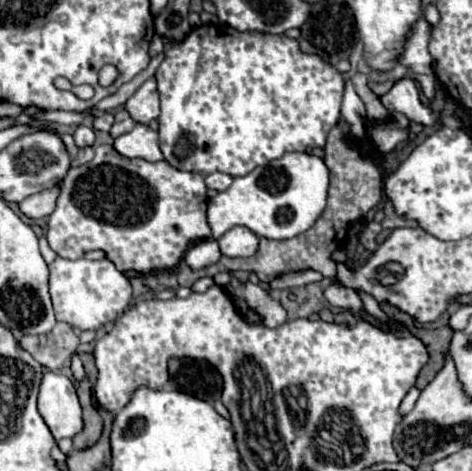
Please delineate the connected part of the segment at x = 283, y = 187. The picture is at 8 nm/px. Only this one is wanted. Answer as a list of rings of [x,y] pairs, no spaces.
[[[290,152],[266,166],[258,166],[242,178],[234,178],[228,190],[218,192],[208,202],[208,226],[216,240],[230,230],[230,226],[248,226],[256,236],[288,240],[306,232],[322,216],[322,210],[326,208],[326,192],[326,164],[318,156]]]

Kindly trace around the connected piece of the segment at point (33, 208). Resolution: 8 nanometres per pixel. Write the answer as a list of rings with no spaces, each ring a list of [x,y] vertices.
[[[52,186],[52,188],[46,188],[42,192],[36,192],[28,198],[24,198],[20,202],[20,210],[32,218],[32,220],[40,220],[40,218],[46,218],[54,212],[56,208],[56,200],[58,200],[58,194],[60,194],[60,186]]]

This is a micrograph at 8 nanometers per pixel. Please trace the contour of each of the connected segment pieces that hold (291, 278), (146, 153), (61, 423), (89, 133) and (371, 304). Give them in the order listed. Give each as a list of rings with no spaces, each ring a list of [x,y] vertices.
[[[302,270],[302,272],[288,272],[270,282],[272,288],[292,288],[292,286],[304,286],[310,282],[320,282],[323,275],[314,270]]]
[[[136,124],[134,130],[116,138],[114,148],[126,158],[142,158],[148,162],[162,160],[162,152],[158,146],[158,132],[154,132],[146,124]]]
[[[44,372],[38,392],[38,412],[54,440],[72,438],[84,426],[76,386],[64,374]]]
[[[78,126],[74,132],[74,142],[78,148],[82,146],[92,146],[94,144],[94,130],[88,126]]]
[[[356,292],[356,294],[360,296],[360,300],[362,300],[362,304],[364,304],[364,310],[366,310],[368,314],[372,314],[374,318],[378,318],[380,322],[388,322],[388,316],[380,310],[378,302],[376,302],[370,294],[366,294],[366,292]]]

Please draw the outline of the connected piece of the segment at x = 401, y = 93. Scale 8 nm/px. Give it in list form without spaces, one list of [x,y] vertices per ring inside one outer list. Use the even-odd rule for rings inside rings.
[[[402,78],[380,100],[388,110],[396,110],[396,112],[404,114],[410,122],[416,122],[416,124],[422,124],[422,126],[434,126],[440,120],[438,114],[430,106],[422,104],[416,84],[412,80],[408,80],[408,78]]]

